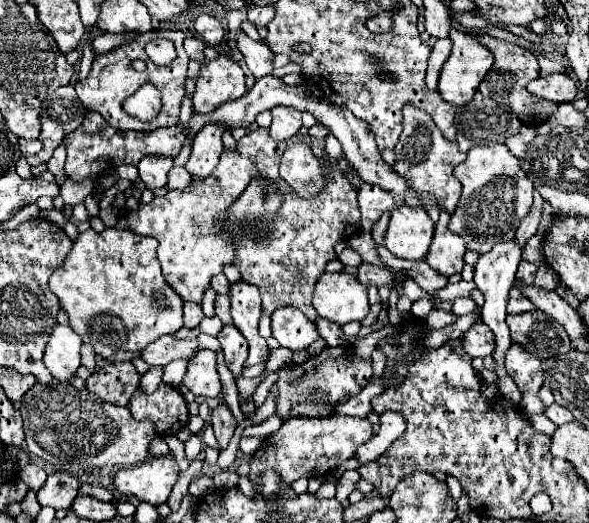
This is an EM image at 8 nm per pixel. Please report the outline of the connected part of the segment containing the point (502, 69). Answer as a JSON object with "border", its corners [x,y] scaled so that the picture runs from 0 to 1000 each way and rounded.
{"border":[[[813,63],[813,67],[810,67],[810,78],[813,78],[817,86],[823,86],[823,90],[840,105],[840,120],[837,120],[837,128],[830,132],[830,140],[823,143],[823,151],[817,155],[813,174],[817,174],[820,182],[837,185],[844,197],[864,201],[864,205],[871,208],[871,216],[881,224],[881,231],[891,235],[891,239],[912,243],[912,239],[919,239],[922,231],[929,231],[929,224],[946,208],[946,201],[939,201],[935,193],[919,193],[919,189],[912,189],[912,185],[905,185],[902,178],[891,174],[891,163],[895,163],[898,155],[905,155],[905,151],[915,147],[912,109],[908,109],[902,98],[895,98],[895,94],[874,86],[874,82],[851,78],[851,75],[837,75],[837,71],[830,71],[830,67],[817,67],[817,63]]]}

